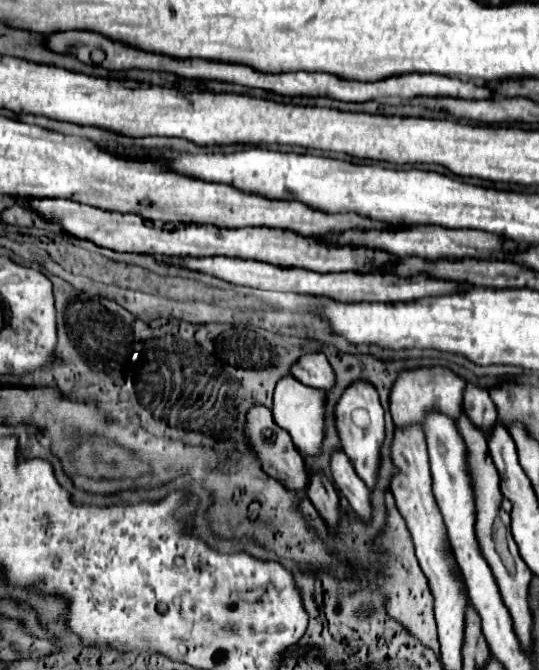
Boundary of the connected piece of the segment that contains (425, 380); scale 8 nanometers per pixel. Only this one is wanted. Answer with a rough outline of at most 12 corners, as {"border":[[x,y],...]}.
{"border":[[446,367],[404,369],[390,391],[396,425],[430,409],[458,419],[464,381]]}

